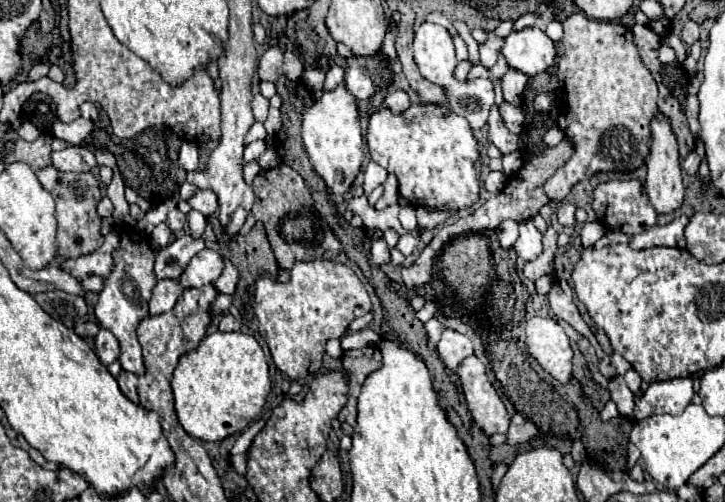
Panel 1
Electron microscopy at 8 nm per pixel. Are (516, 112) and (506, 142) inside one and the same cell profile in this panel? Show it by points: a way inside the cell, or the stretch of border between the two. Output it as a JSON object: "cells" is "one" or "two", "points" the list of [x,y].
{"cells":"two","points":[[499,108],[500,115],[503,119],[504,127],[508,128],[512,133],[518,134]]}

